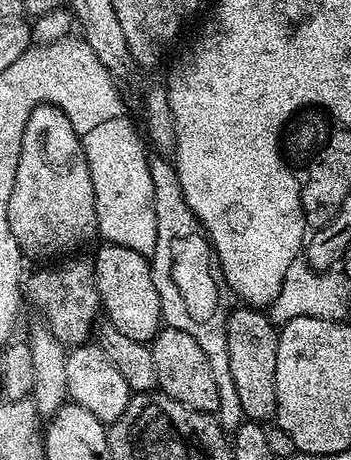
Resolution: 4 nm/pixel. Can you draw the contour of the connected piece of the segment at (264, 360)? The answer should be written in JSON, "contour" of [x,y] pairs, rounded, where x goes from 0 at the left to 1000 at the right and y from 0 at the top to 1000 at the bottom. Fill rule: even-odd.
{"contour":[[[675,670],[655,678],[647,702],[647,772],[658,772],[658,824],[670,824],[670,850],[681,850],[681,885],[692,885],[701,909],[766,920],[789,904],[783,780],[795,715],[741,670]]]}

